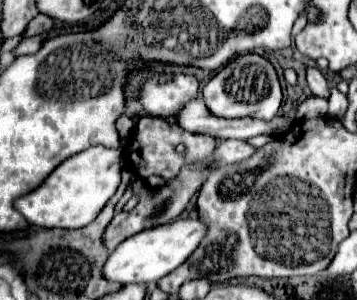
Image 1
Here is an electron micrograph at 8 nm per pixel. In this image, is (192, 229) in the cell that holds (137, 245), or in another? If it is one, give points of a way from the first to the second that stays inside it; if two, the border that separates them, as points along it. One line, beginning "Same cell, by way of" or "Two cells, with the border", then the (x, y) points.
Same cell, by way of (143, 249), (162, 239)

